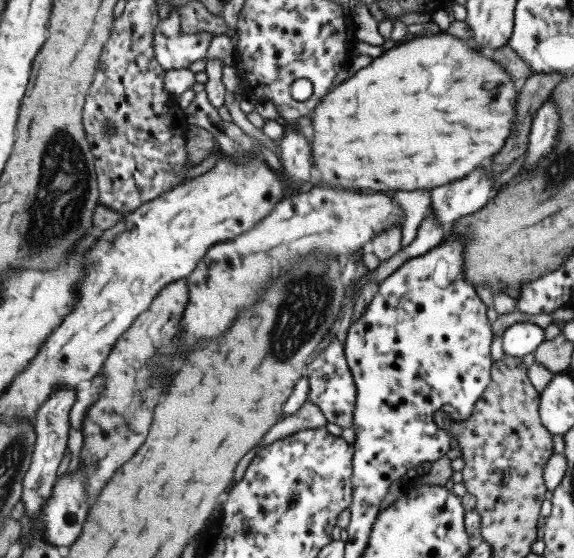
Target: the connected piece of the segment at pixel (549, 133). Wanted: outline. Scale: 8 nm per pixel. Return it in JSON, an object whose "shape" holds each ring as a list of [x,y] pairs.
{"shape":[[[549,99],[533,115],[529,141],[527,141],[529,145],[521,169],[533,169],[541,161],[541,157],[549,153],[549,149],[555,143],[555,137],[557,137],[557,109]]]}

